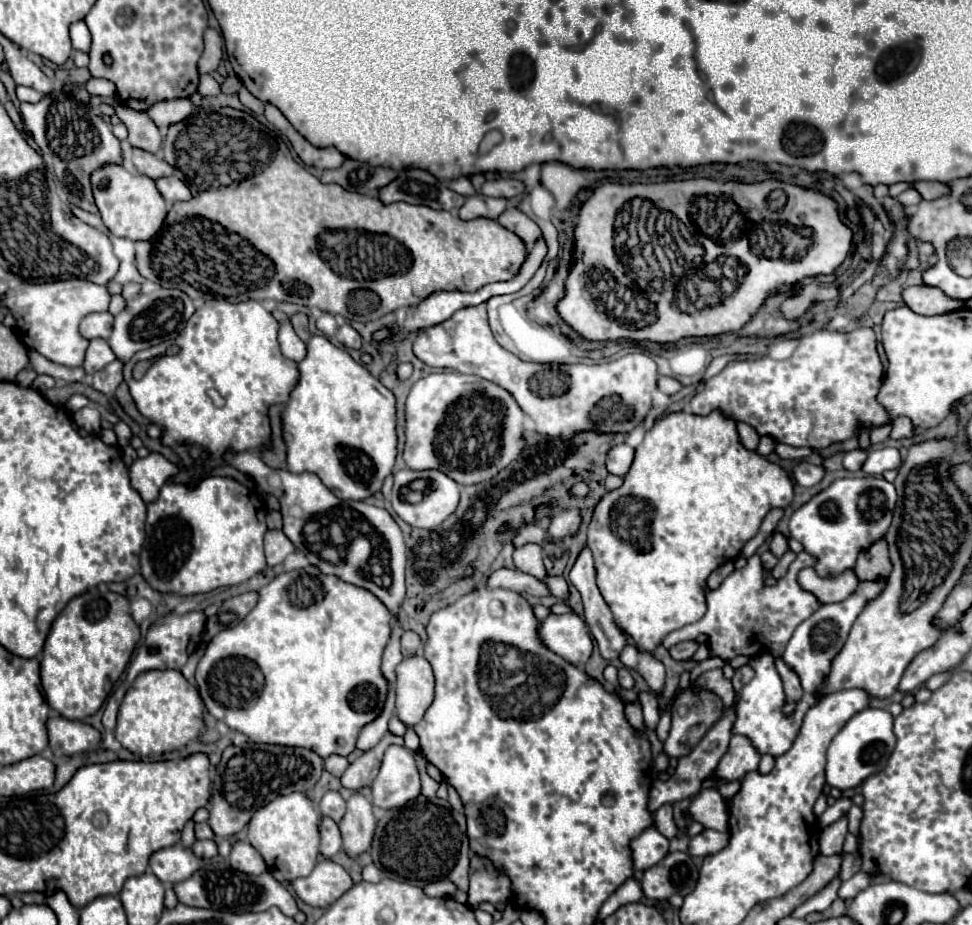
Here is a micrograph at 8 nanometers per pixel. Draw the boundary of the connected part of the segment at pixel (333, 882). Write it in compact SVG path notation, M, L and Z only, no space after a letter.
M325 859L315 865L309 877L293 881L293 887L305 903L327 909L353 887L353 879L341 865Z

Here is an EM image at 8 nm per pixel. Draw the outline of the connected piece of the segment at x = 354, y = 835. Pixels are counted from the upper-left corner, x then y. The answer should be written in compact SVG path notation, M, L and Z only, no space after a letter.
M353 793L347 801L347 813L339 821L339 831L343 837L343 851L349 857L359 857L365 853L373 841L377 819L373 805L361 793Z

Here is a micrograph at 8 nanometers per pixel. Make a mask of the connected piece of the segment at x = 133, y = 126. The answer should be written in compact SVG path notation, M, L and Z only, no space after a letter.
M119 105L115 113L127 125L127 129L129 129L127 139L133 147L149 151L149 153L159 151L161 135L159 135L159 129L151 123L151 119L147 119L147 113L131 111L129 107L123 107L123 105Z

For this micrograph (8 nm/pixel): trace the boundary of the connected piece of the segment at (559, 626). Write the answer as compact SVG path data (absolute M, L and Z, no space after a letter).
M575 613L549 615L541 621L539 635L543 643L573 665L585 665L593 653L593 639L585 621Z

